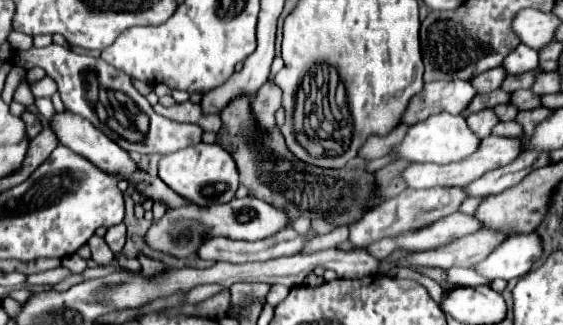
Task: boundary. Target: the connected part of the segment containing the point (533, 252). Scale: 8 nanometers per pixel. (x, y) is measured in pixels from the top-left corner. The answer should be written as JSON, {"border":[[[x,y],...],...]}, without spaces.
{"border":[[[537,233],[511,235],[481,265],[477,273],[489,279],[517,279],[531,271],[533,263],[543,255],[543,241]]]}

